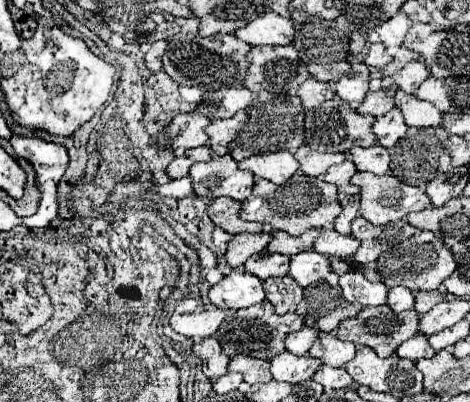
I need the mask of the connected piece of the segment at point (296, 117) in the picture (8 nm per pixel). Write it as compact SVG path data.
M253 93L253 105L245 111L237 111L231 119L211 121L205 127L209 135L209 147L217 155L231 155L241 161L251 155L271 151L291 151L303 145L303 107L295 93Z

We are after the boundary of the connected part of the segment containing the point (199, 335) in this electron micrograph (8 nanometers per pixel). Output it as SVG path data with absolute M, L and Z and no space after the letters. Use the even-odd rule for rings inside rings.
M209 307L201 313L189 313L189 315L175 313L171 317L171 327L173 327L173 331L177 331L193 341L199 341L199 339L211 337L223 323L225 315L227 315L227 311L223 311L219 307Z

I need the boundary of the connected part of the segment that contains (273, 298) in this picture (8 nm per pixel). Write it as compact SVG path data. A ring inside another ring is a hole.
M285 275L285 277L271 277L271 279L263 281L263 291L265 291L265 299L269 303L273 303L277 315L295 311L297 303L301 301L301 295L303 295L301 293L303 289L289 275Z

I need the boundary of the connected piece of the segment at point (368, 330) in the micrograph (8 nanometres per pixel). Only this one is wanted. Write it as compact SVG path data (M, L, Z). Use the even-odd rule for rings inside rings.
M379 305L379 307L363 307L361 313L353 319L345 319L339 325L339 333L337 337L343 341L351 341L355 345L367 345L371 347L379 357L389 357L395 353L397 345L403 343L405 339L413 337L419 331L419 319L417 313L411 311L403 311L403 313L391 313L391 309L387 305Z

